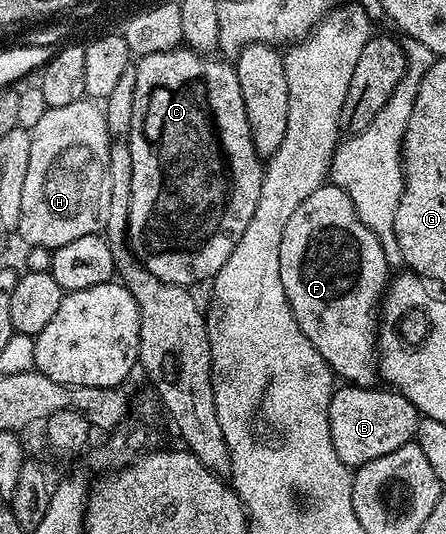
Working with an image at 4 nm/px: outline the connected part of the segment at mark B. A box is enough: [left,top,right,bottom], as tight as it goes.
[331,386,421,466]

